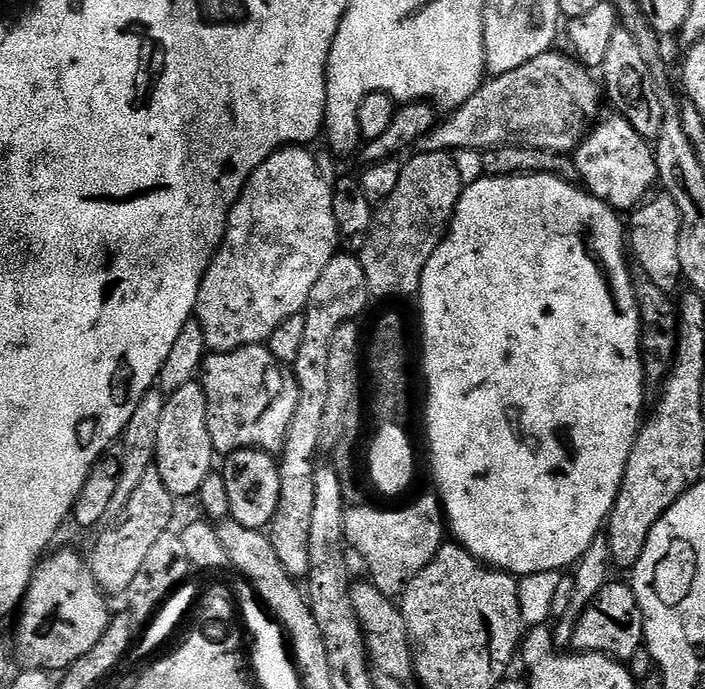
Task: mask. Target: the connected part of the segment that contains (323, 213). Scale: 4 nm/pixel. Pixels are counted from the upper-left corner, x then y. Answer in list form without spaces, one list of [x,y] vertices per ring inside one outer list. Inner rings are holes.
[[[289,146],[280,149],[270,158],[266,158],[266,162],[262,162],[262,166],[258,166],[258,170],[254,170],[254,174],[241,190],[236,205],[228,214],[228,228],[224,232],[224,240],[216,251],[216,257],[212,259],[212,265],[209,266],[202,278],[202,286],[198,290],[198,302],[194,313],[195,320],[202,326],[202,334],[206,338],[209,353],[233,352],[251,344],[264,344],[270,338],[270,334],[274,334],[274,330],[278,330],[278,326],[282,326],[282,322],[286,322],[286,318],[303,312],[308,307],[310,290],[314,290],[314,282],[318,282],[318,278],[322,278],[322,270],[326,270],[326,266],[338,255],[338,249],[341,247],[340,231],[334,222],[332,184],[320,177],[320,168],[308,151],[309,149],[304,146]]]

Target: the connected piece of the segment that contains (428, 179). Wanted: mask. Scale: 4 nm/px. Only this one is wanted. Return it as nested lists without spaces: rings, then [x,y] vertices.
[[[422,152],[403,161],[402,178],[386,202],[375,205],[372,228],[358,253],[368,291],[376,296],[412,296],[420,291],[426,263],[440,244],[464,189],[451,153]]]

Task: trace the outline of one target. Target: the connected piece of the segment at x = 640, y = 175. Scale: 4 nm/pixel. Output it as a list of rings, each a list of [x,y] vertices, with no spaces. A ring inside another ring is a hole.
[[[612,114],[609,120],[601,119],[578,145],[574,159],[576,172],[580,175],[579,183],[620,214],[631,213],[633,208],[648,199],[658,184],[653,145],[640,136],[638,130],[634,130],[634,126],[630,126],[630,122],[626,122],[620,114]]]

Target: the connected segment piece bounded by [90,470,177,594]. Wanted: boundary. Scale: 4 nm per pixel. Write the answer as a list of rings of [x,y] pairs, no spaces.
[[[155,470],[147,472],[143,476],[142,482],[138,482],[134,494],[130,497],[130,502],[119,513],[117,524],[112,524],[96,540],[96,545],[92,548],[92,560],[90,556],[90,571],[101,592],[105,594],[123,594],[130,582],[138,575],[138,570],[142,567],[142,562],[146,559],[146,554],[154,542],[161,538],[164,532],[173,527],[172,515],[176,512],[177,501],[166,490],[166,482]]]

